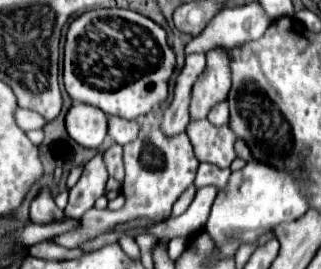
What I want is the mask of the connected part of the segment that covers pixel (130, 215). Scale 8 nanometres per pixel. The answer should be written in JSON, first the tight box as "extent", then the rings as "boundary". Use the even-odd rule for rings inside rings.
{"extent":[51,115,199,249],"boundary":[[[145,115],[139,117],[139,135],[133,143],[123,145],[123,163],[125,163],[125,181],[123,181],[123,197],[125,197],[125,205],[119,211],[113,213],[101,213],[101,209],[89,209],[81,219],[79,225],[63,235],[53,237],[51,241],[67,247],[67,249],[75,249],[81,243],[95,239],[111,229],[115,229],[117,225],[135,221],[135,219],[145,219],[151,223],[161,223],[167,221],[171,217],[171,209],[173,203],[179,199],[179,195],[193,183],[199,161],[193,153],[191,141],[187,137],[187,133],[179,133],[171,139],[167,139],[159,127],[159,123],[153,121],[153,115]]]}

